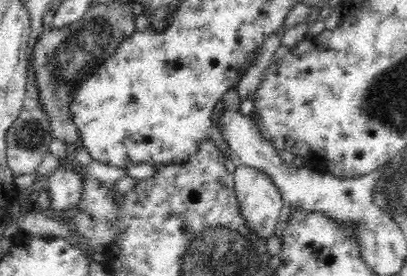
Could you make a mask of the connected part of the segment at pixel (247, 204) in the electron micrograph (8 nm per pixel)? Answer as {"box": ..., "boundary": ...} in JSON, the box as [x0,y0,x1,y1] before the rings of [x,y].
{"box":[234,164,284,239],"boundary":[[[237,164],[234,189],[246,226],[258,237],[269,239],[277,229],[284,199],[266,173]]]}

